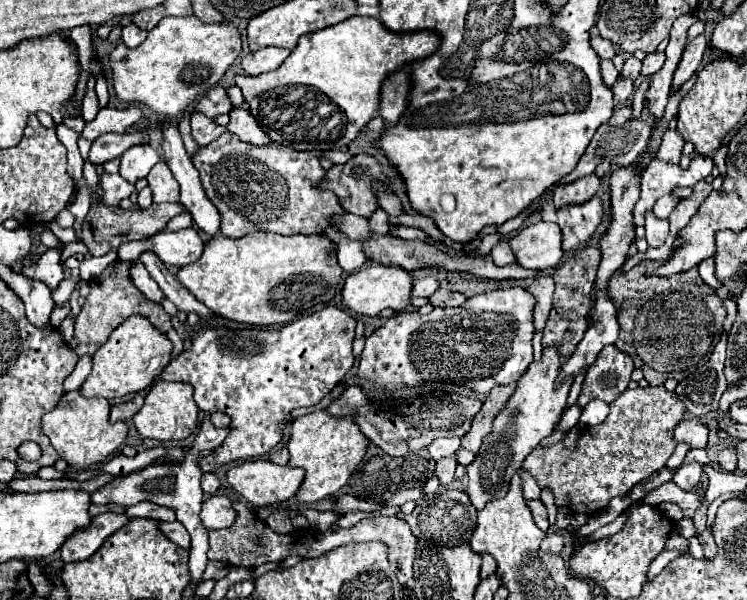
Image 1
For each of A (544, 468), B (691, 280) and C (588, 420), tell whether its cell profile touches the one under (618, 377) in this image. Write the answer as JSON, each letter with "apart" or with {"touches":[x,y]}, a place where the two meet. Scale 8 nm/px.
{"A":{"touches":[619,395]},"B":{"touches":[626,353]},"C":{"touches":[597,399]}}

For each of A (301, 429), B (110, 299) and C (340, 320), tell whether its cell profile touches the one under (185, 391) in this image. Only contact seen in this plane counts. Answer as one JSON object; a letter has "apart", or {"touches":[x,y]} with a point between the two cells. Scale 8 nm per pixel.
{"A":"apart","B":"apart","C":{"touches":[184,382]}}

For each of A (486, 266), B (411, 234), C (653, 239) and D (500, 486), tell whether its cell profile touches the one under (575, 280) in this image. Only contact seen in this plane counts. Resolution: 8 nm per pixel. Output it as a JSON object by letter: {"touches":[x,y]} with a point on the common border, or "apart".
{"A":"apart","B":"apart","C":"apart","D":{"touches":[558,350]}}

